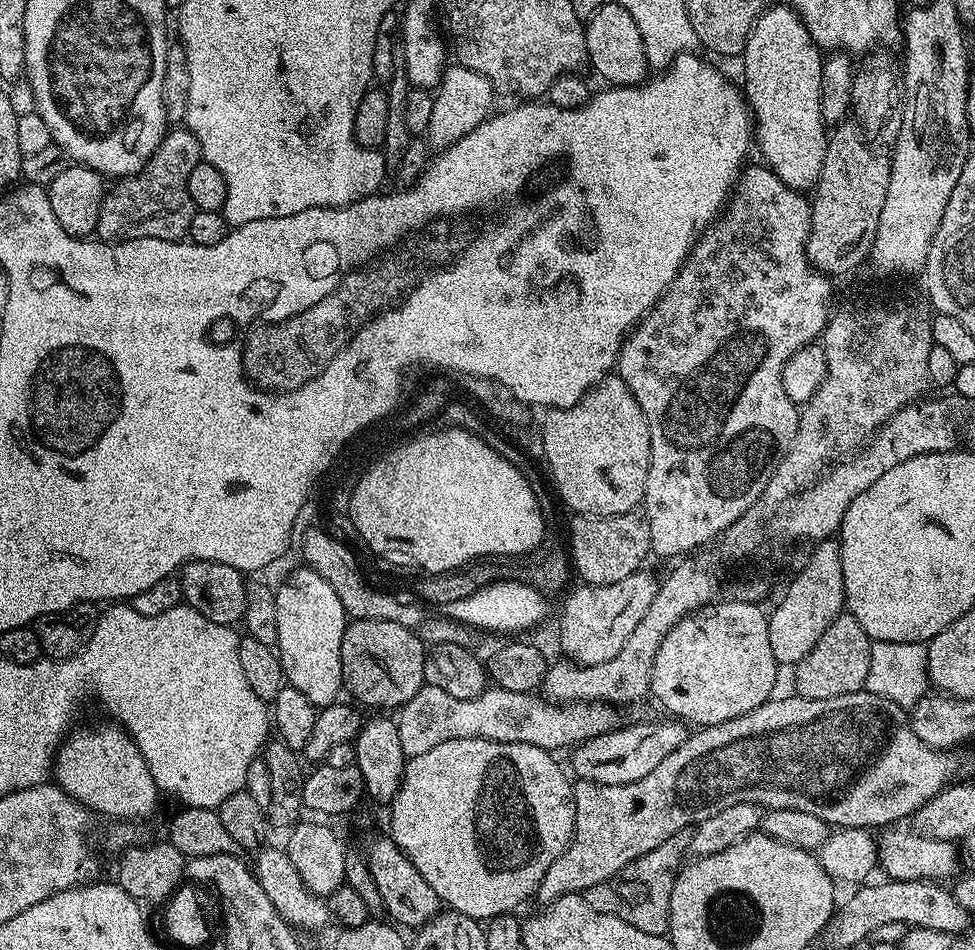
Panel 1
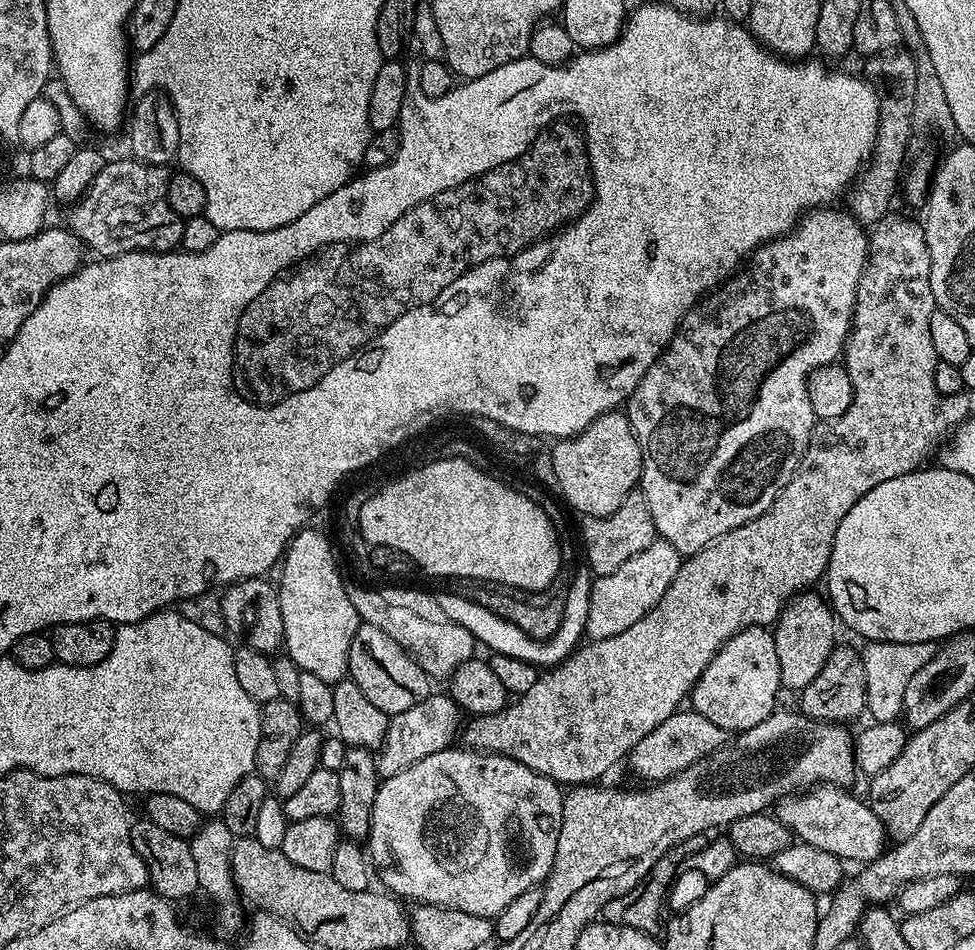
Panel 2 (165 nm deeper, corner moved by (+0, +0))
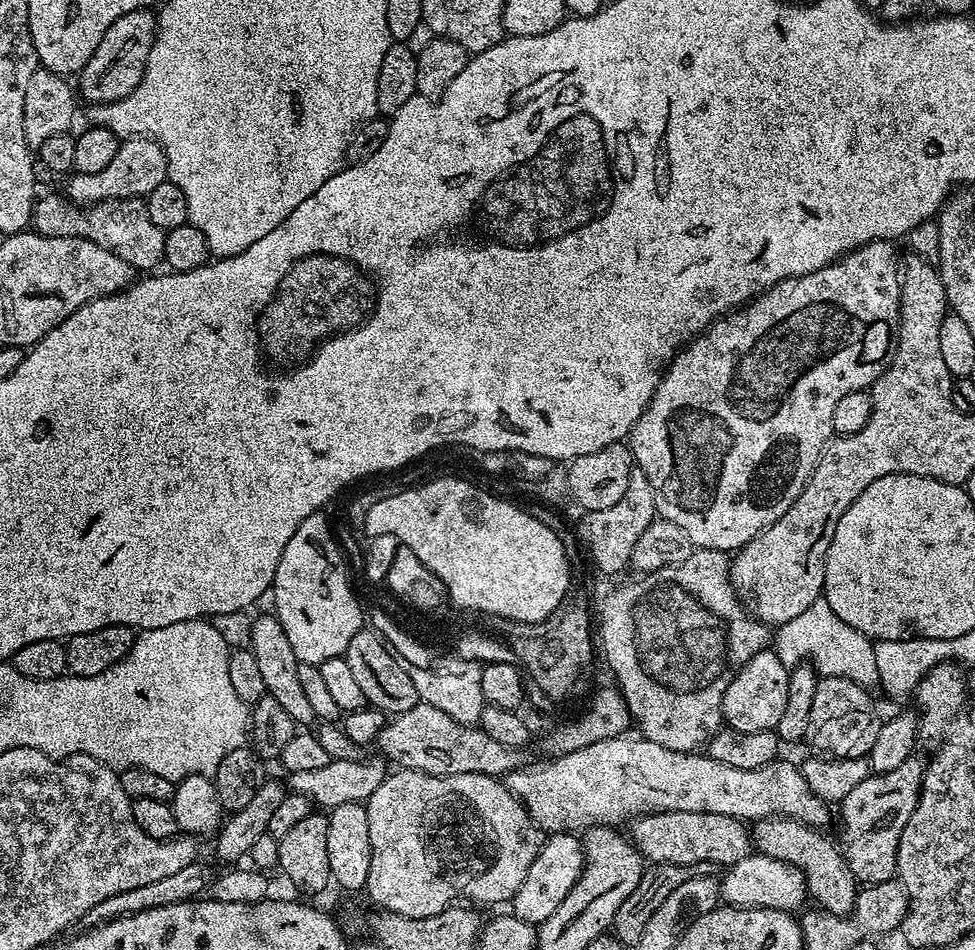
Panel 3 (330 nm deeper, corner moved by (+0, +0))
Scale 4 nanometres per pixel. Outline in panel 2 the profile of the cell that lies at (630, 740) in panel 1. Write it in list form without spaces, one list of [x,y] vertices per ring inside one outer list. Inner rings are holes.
[[[677,710],[673,716],[666,718],[666,722],[662,722],[662,726],[654,726],[654,730],[650,730],[650,734],[646,734],[646,738],[642,738],[642,742],[638,742],[638,746],[628,753],[626,764],[638,775],[648,779],[648,782],[668,780],[674,774],[686,770],[686,766],[718,751],[726,743],[722,726],[714,726],[710,718],[702,718],[702,714],[694,710],[684,711]]]

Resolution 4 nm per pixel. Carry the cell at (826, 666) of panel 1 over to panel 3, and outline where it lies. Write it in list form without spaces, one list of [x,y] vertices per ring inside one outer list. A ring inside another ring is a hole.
[[[826,676],[816,681],[814,690],[814,706],[810,706],[810,722],[808,723],[807,743],[812,743],[817,753],[828,758],[845,760],[846,758],[867,757],[869,750],[874,746],[874,738],[878,738],[878,730],[882,723],[882,716],[876,713],[872,705],[869,689],[858,686],[846,678]]]

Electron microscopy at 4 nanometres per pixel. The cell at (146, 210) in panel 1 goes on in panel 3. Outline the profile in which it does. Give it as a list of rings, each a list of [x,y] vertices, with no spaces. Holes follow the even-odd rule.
[[[67,195],[44,196],[32,208],[31,227],[38,234],[50,238],[86,238],[110,254],[118,254],[122,262],[130,262],[133,270],[152,270],[164,259],[165,229],[154,226],[144,200],[101,200],[99,204],[81,206],[72,203]]]

